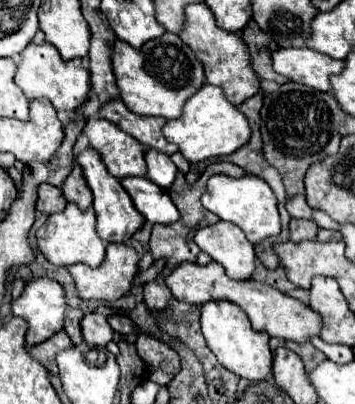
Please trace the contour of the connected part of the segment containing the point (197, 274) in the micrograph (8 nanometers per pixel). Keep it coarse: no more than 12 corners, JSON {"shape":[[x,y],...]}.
{"shape":[[216,261],[166,277],[174,299],[230,299],[256,331],[308,343],[322,319],[272,285],[236,281]]}

